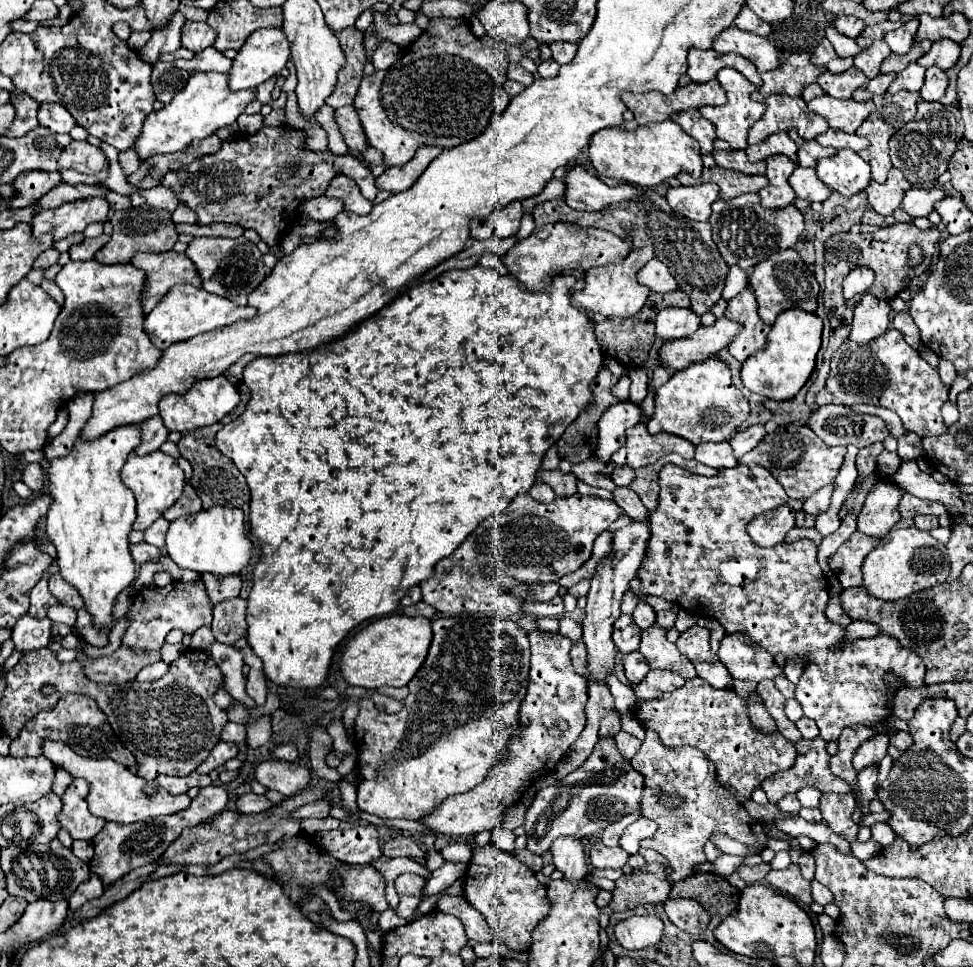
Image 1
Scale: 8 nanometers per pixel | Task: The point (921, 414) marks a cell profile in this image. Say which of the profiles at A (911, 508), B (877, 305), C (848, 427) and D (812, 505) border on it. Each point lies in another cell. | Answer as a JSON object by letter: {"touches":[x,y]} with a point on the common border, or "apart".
{"A":"apart","B":{"touches":[869,341]},"C":{"touches":[843,404]},"D":"apart"}

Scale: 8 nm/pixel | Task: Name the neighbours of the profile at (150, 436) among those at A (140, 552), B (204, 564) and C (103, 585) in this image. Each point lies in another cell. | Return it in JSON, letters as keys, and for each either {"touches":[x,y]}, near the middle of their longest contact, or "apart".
{"A":"apart","B":"apart","C":{"touches":[139,437]}}

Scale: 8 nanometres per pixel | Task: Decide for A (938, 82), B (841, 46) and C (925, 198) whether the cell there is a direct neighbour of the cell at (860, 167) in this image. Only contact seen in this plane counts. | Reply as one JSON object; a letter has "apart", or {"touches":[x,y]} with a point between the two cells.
{"A":"apart","B":"apart","C":"apart"}

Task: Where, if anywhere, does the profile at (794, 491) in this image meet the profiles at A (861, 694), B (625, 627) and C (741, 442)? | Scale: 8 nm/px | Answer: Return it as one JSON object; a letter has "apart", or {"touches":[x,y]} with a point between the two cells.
{"A":{"touches":[770,472]},"B":"apart","C":{"touches":[753,447]}}

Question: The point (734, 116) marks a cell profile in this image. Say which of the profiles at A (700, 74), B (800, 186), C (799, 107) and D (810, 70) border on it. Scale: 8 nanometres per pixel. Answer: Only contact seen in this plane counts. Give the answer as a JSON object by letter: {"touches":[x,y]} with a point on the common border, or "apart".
{"A":{"touches":[739,73]},"B":"apart","C":{"touches":[755,122]},"D":{"touches":[753,98]}}

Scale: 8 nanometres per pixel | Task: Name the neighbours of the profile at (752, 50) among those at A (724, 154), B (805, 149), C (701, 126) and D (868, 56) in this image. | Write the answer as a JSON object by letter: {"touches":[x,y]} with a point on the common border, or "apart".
{"A":"apart","B":"apart","C":"apart","D":"apart"}

